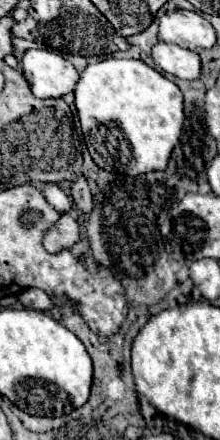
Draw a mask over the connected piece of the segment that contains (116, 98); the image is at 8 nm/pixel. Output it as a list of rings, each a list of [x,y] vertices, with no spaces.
[[[103,59],[89,63],[75,87],[75,107],[79,115],[85,145],[99,169],[121,171],[125,175],[143,175],[149,171],[163,171],[169,163],[171,151],[179,143],[183,127],[183,95],[179,87],[163,77],[153,67],[137,59]]]

